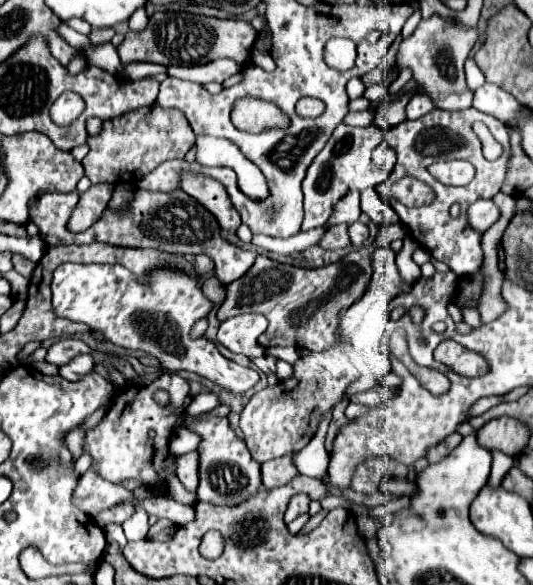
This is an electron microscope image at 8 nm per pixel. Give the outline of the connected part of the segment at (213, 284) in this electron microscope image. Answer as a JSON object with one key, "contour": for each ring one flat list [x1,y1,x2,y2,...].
{"contour":[[211,276,209,282,203,284,203,292,205,296,213,302,213,308,217,310,221,306,221,302,225,300,225,286,217,280,217,276]]}

